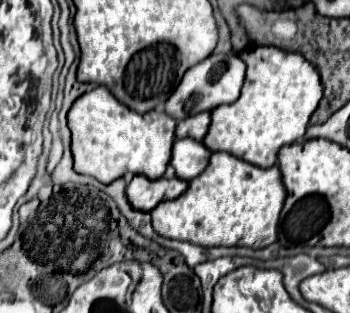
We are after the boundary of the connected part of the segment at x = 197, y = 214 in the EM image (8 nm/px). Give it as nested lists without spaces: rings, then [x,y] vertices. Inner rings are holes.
[[[212,152],[206,170],[188,182],[188,190],[180,198],[160,202],[156,210],[150,212],[152,228],[156,234],[170,240],[186,240],[198,246],[248,246],[248,248],[266,248],[278,238],[280,210],[286,198],[284,184],[280,182],[280,172],[276,166],[258,168],[240,158],[232,158],[226,152]]]

